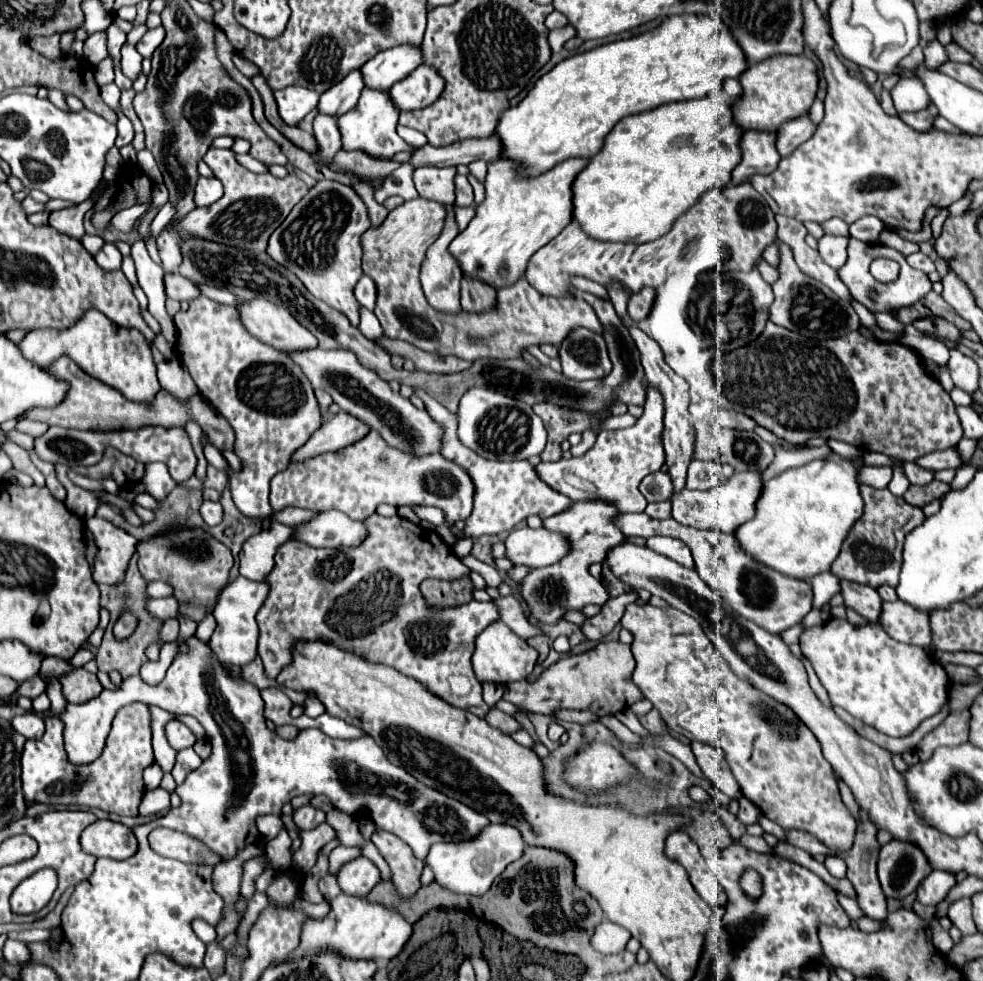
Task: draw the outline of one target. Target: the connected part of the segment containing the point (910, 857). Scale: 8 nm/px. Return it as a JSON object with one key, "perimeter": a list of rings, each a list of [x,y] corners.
{"perimeter":[[[890,840],[880,848],[878,856],[878,878],[886,898],[904,898],[916,890],[916,886],[928,876],[928,860],[920,848],[904,844],[900,840]]]}

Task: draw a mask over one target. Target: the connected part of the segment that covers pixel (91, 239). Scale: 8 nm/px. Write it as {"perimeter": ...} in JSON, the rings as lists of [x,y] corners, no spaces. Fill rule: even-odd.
{"perimeter":[[[84,236],[82,238],[82,244],[84,244],[84,248],[90,252],[90,254],[96,254],[102,246],[104,246],[104,240],[100,238],[100,236]]]}

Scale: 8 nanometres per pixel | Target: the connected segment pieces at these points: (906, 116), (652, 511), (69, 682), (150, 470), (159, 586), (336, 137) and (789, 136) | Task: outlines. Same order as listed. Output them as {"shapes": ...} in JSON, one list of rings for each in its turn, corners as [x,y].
{"shapes":[[[[930,104],[926,110],[920,110],[920,112],[900,112],[898,118],[914,130],[930,130],[936,114],[938,110],[934,108],[934,104]]],[[[666,500],[666,502],[656,502],[656,504],[648,504],[646,506],[646,514],[652,516],[652,518],[670,518],[672,516],[672,502]]],[[[76,668],[70,674],[62,676],[60,684],[62,684],[62,692],[70,704],[88,702],[104,690],[100,680],[96,678],[96,674],[86,672],[84,668]]],[[[153,462],[145,465],[145,480],[147,484],[146,492],[157,501],[161,501],[180,484],[175,482],[168,472],[166,464]]],[[[146,582],[146,594],[154,596],[154,598],[162,598],[162,596],[170,596],[172,594],[172,588],[168,588],[168,584],[164,582]]],[[[316,116],[314,118],[314,138],[316,138],[318,150],[312,152],[310,158],[314,160],[314,164],[326,166],[328,160],[332,160],[336,152],[340,150],[340,132],[338,132],[336,118]]],[[[800,116],[800,120],[790,120],[788,124],[784,124],[784,128],[780,128],[778,138],[776,138],[776,150],[780,152],[780,156],[788,156],[794,148],[798,148],[800,142],[808,140],[814,132],[814,124],[806,118]]]]}

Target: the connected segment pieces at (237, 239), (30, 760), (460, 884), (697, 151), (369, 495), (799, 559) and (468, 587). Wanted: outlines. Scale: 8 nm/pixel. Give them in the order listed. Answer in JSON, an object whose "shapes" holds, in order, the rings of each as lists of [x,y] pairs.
{"shapes":[[[[210,148],[204,156],[204,162],[212,168],[214,176],[224,184],[224,196],[208,208],[196,208],[186,218],[174,224],[172,230],[162,230],[158,236],[158,252],[162,258],[162,268],[166,272],[176,272],[180,266],[180,238],[192,236],[206,236],[206,240],[216,240],[220,244],[244,248],[250,252],[264,252],[268,246],[270,234],[284,222],[290,214],[292,206],[298,204],[308,186],[298,176],[274,178],[270,174],[254,174],[236,164],[232,150],[216,150]]],[[[134,702],[120,708],[114,716],[112,730],[106,738],[102,754],[94,762],[82,766],[76,766],[68,760],[62,738],[62,722],[54,716],[48,716],[44,722],[46,734],[36,742],[26,740],[22,752],[21,779],[24,798],[28,802],[78,804],[100,808],[120,816],[138,816],[138,806],[146,792],[142,772],[148,764],[154,762],[148,706],[142,702]]],[[[490,824],[476,840],[464,844],[434,844],[426,856],[426,864],[434,872],[434,880],[454,892],[468,896],[482,896],[492,886],[494,878],[504,872],[504,868],[524,854],[524,840],[516,828],[506,824]]],[[[712,94],[712,96],[704,96],[698,100],[686,100],[686,102],[672,102],[636,116],[626,116],[624,120],[620,120],[604,138],[604,144],[600,148],[600,152],[586,164],[586,168],[582,172],[578,172],[578,176],[572,182],[572,204],[574,204],[574,212],[572,218],[582,226],[584,234],[594,238],[594,240],[604,240],[604,242],[652,242],[658,240],[660,236],[668,234],[670,228],[674,226],[674,222],[696,204],[696,200],[710,188],[724,188],[730,182],[730,172],[734,170],[734,166],[740,162],[740,148],[738,148],[738,140],[740,140],[742,132],[740,128],[736,128],[736,124],[732,124],[732,112],[728,106],[728,100],[720,94]]],[[[370,432],[340,452],[328,452],[300,464],[292,462],[286,470],[278,472],[270,486],[270,506],[272,510],[282,510],[286,506],[300,506],[316,512],[340,510],[352,520],[368,518],[378,504],[438,506],[446,512],[446,522],[438,526],[436,532],[450,544],[448,526],[472,514],[474,492],[474,482],[460,464],[446,460],[442,454],[416,458],[406,452],[396,452],[396,448],[388,448],[376,432]]],[[[832,454],[826,460],[814,460],[764,482],[754,518],[734,532],[740,548],[756,562],[796,580],[810,580],[820,572],[828,572],[848,528],[862,516],[864,502],[856,474],[856,462]]],[[[460,578],[454,582],[446,580],[424,580],[420,584],[420,592],[430,608],[450,608],[468,604],[472,600],[472,584],[470,578]]]]}

